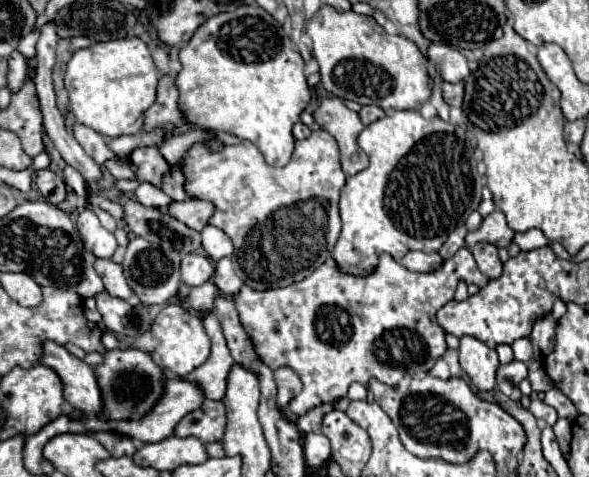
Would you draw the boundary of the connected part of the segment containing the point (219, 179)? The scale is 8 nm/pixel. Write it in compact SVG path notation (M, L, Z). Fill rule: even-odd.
M320 129L308 139L296 141L294 155L288 165L272 167L264 161L264 155L250 143L242 141L238 145L226 145L222 151L212 153L202 143L190 147L184 157L184 173L188 177L186 193L190 197L206 199L216 205L216 213L210 223L220 227L234 243L234 267L240 279L252 289L272 289L286 287L304 277L308 277L324 259L328 259L336 239L340 235L340 213L338 197L344 185L344 173L340 169L338 143L336 139Z

